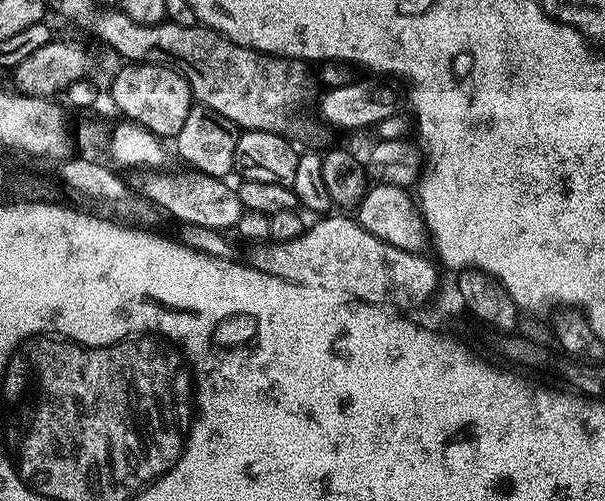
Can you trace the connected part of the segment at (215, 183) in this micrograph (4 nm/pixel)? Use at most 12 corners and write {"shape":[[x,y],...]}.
{"shape":[[133,170],[127,184],[166,217],[236,229],[243,211],[222,177]]}

